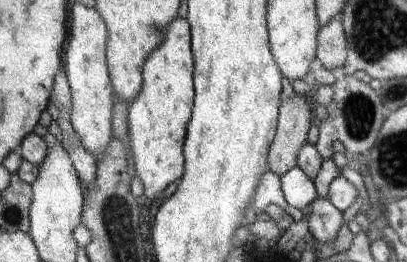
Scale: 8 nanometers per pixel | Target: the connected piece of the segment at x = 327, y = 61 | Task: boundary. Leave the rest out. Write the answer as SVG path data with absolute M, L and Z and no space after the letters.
M330 19L318 33L318 59L326 69L341 72L346 65L347 39L341 19Z

